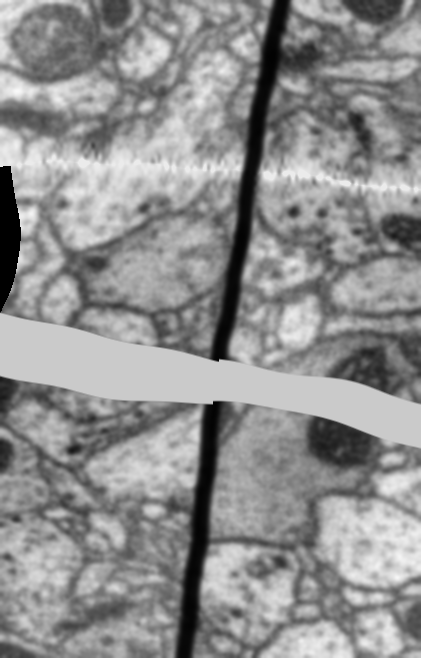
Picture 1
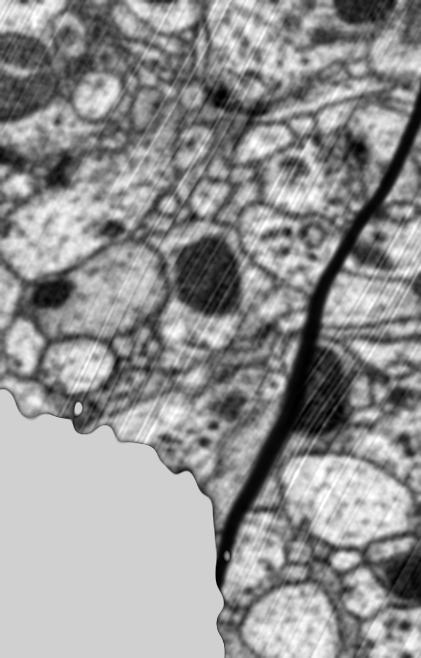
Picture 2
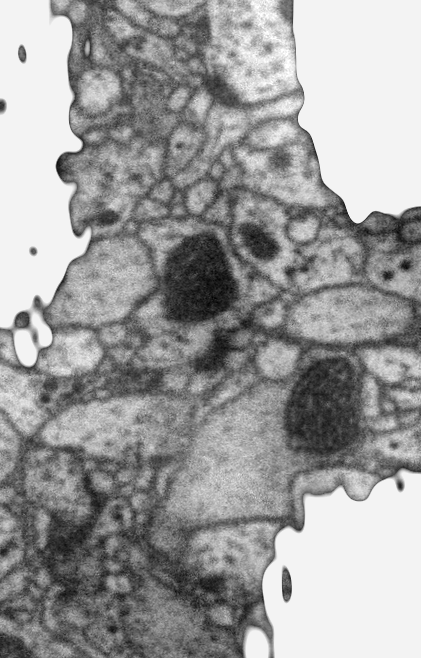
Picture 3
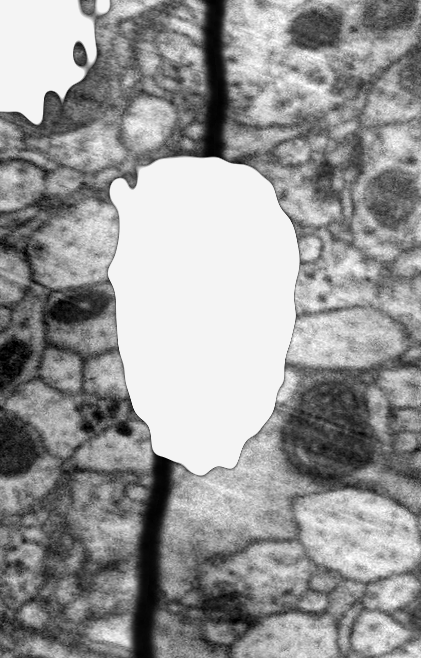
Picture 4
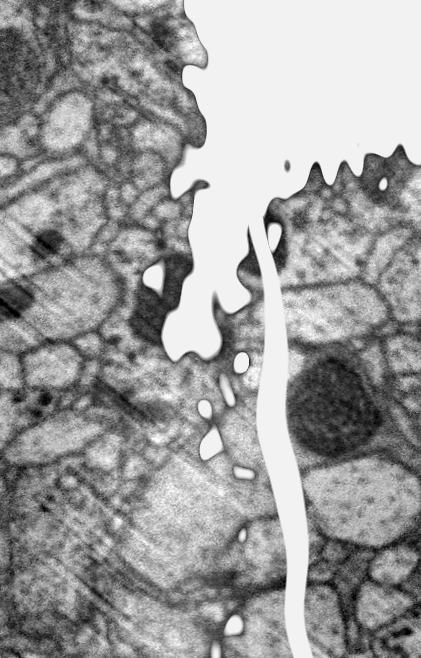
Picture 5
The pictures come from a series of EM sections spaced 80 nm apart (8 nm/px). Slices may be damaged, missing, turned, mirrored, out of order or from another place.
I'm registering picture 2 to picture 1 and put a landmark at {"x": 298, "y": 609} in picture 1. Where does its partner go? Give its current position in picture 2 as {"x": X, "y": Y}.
{"x": 285, "y": 573}

